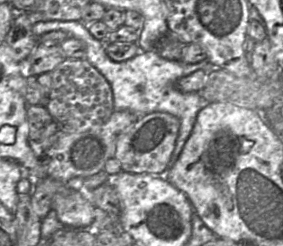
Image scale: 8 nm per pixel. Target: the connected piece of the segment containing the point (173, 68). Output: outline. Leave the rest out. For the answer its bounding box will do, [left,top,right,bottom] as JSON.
[32,21,213,167]

